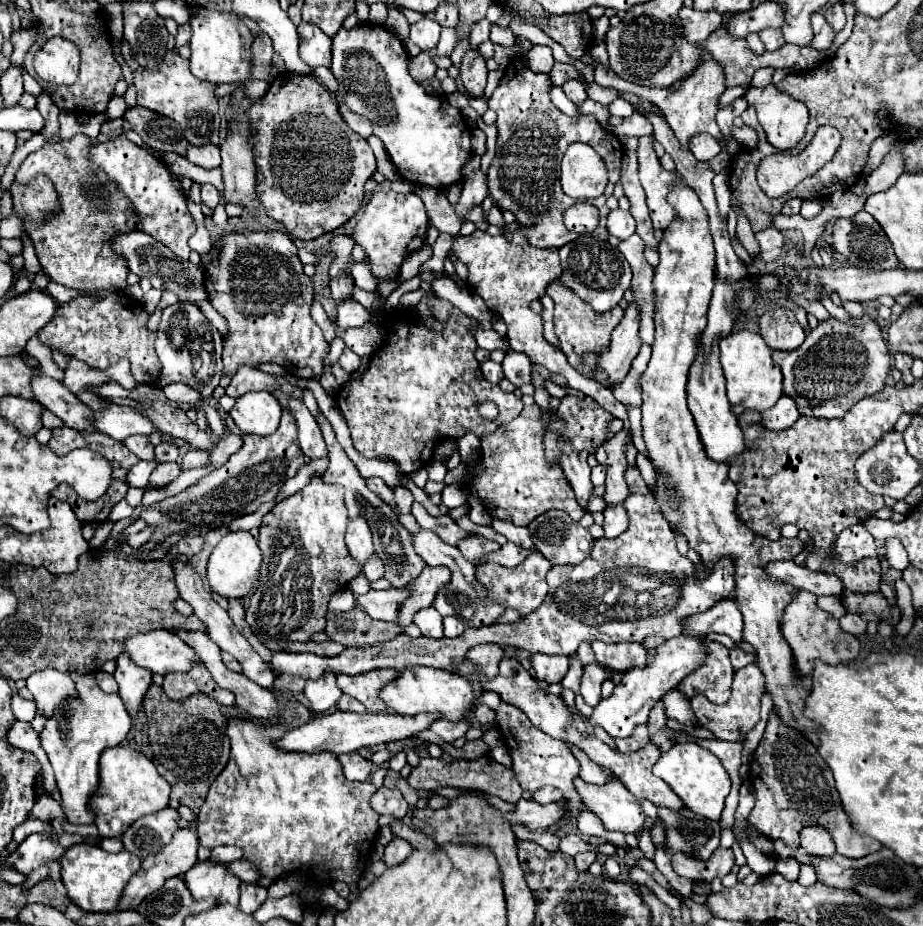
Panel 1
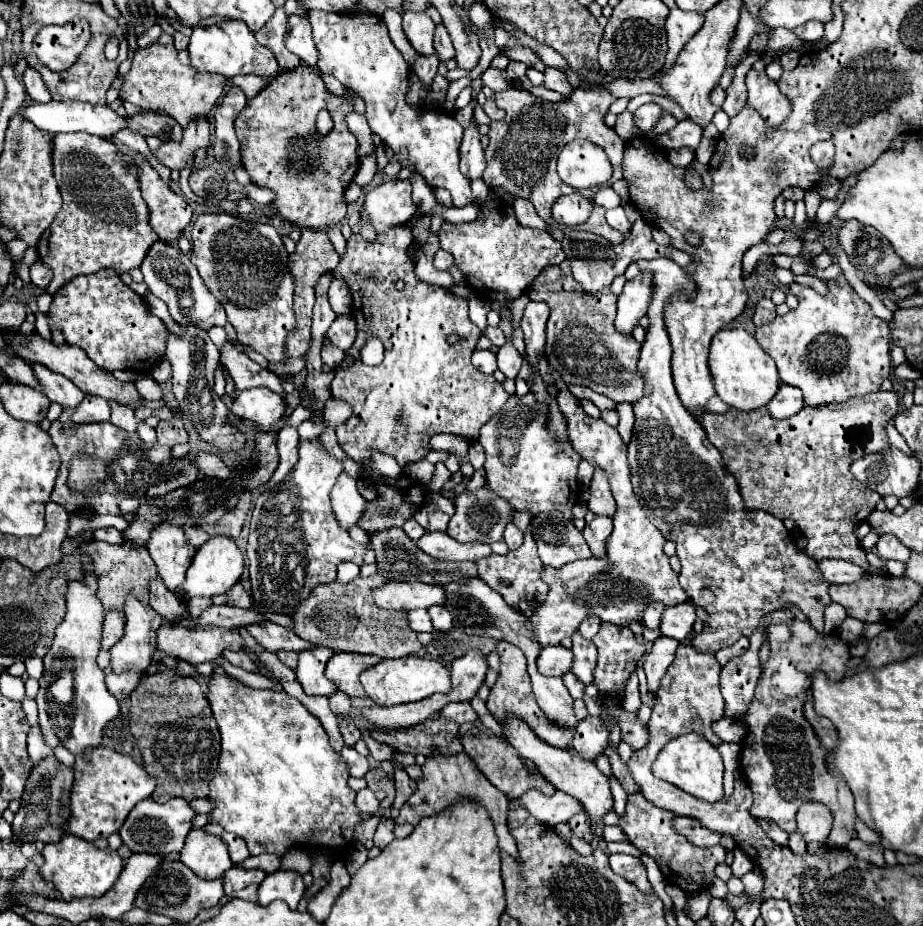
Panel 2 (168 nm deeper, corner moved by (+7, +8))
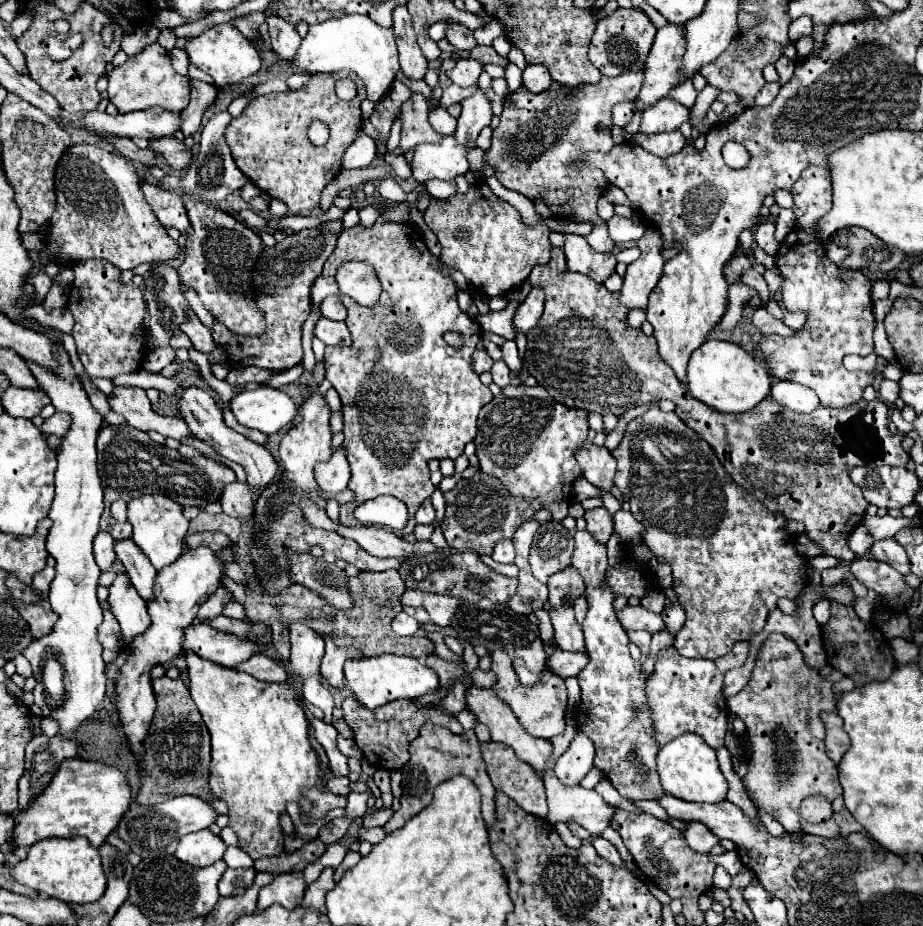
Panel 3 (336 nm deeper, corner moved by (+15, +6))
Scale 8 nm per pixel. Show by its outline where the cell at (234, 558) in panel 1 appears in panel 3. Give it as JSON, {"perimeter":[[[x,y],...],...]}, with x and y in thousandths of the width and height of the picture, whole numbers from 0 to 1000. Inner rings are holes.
{"perimeter":[[[215,591],[215,593],[204,593],[186,610],[173,614],[167,632],[169,645],[160,649],[160,662],[165,673],[152,688],[147,688],[147,692],[143,692],[143,697],[137,697],[139,712],[130,720],[130,735],[126,735],[124,753],[126,753],[126,768],[132,787],[137,792],[143,813],[150,820],[150,826],[152,826],[152,813],[156,813],[154,802],[169,768],[169,753],[165,744],[163,722],[167,718],[178,718],[197,705],[199,679],[212,671],[215,653],[221,651],[238,632],[238,623],[241,623],[238,608],[241,606],[230,597],[230,593]]]}

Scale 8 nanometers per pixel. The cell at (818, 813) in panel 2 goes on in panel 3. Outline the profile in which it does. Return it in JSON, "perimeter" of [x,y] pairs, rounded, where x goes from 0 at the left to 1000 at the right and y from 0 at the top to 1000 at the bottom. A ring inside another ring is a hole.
{"perimeter":[[[873,861],[867,871],[867,882],[878,889],[891,889],[901,882],[901,867],[895,861]]]}

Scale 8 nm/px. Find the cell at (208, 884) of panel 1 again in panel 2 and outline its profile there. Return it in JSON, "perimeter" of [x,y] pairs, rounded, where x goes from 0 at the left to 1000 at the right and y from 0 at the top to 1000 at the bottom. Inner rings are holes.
{"perimeter":[[[208,895],[195,919],[195,930],[217,949],[241,949],[254,934],[247,925],[245,910],[219,895]]]}

